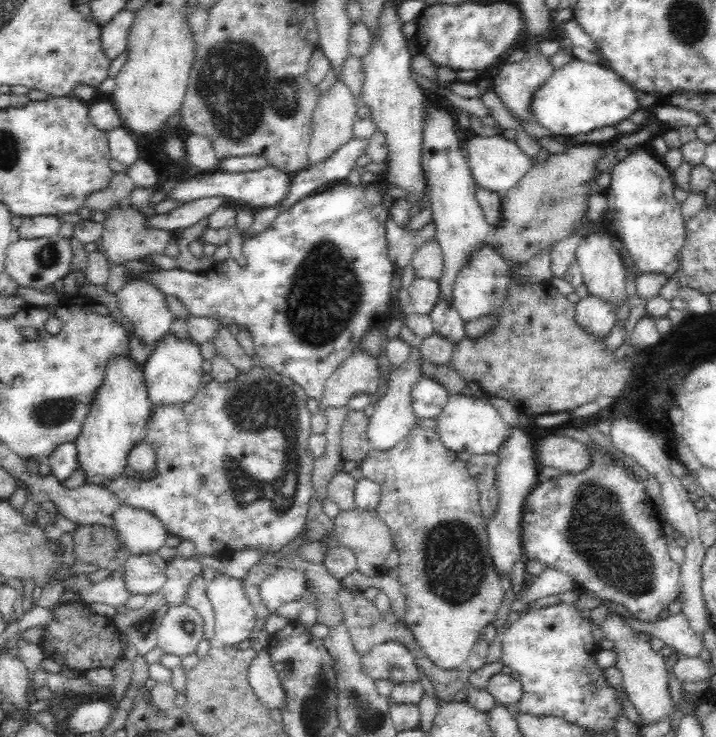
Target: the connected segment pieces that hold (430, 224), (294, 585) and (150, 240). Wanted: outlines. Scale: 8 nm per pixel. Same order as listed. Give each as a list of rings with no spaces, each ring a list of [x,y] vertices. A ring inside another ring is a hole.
[[[386,208],[387,217],[385,220],[385,237],[387,238],[387,255],[393,268],[404,269],[410,265],[414,252],[426,242],[435,238],[435,222],[432,218],[421,228],[415,231],[408,231],[404,227],[398,226]]]
[[[278,566],[269,574],[258,588],[258,597],[269,617],[276,617],[278,608],[287,603],[302,599],[306,594],[303,571],[292,566]]]
[[[118,204],[113,209],[105,212],[105,214],[109,215],[107,216],[107,219],[102,222],[104,226],[103,234],[101,236],[103,245],[100,249],[101,252],[103,252],[109,266],[123,265],[128,262],[128,260],[143,259],[145,256],[153,254],[166,254],[166,250],[168,250],[170,242],[172,242],[172,240],[177,240],[177,234],[166,230],[149,230],[149,228],[145,226],[145,222],[147,221],[146,215],[142,217],[140,211],[138,210],[132,211],[132,209],[130,209],[129,211],[122,211],[122,209],[118,209],[119,205],[121,204]]]

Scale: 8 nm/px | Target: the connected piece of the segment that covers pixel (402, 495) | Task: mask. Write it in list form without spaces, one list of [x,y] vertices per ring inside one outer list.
[[[415,424],[414,428],[390,450],[380,451],[373,449],[366,458],[357,464],[357,469],[360,470],[364,477],[380,483],[382,496],[380,496],[380,504],[378,504],[376,511],[378,511],[378,515],[382,517],[386,525],[390,527],[393,545],[399,550],[399,582],[401,584],[401,592],[406,597],[405,619],[408,629],[413,633],[418,647],[432,661],[434,666],[442,670],[463,668],[466,665],[466,660],[468,660],[477,636],[494,618],[494,613],[498,610],[498,606],[503,602],[505,596],[504,592],[500,589],[499,576],[494,572],[494,565],[490,558],[486,524],[481,517],[479,505],[479,490],[475,480],[468,472],[467,462],[460,461],[456,452],[444,446],[444,443],[440,440],[440,435],[438,435],[435,429],[428,429],[420,424]]]

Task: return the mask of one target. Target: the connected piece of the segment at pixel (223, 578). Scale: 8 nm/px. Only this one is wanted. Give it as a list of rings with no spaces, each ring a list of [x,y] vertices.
[[[219,571],[206,585],[206,597],[212,605],[217,644],[230,647],[247,640],[258,616],[243,581]]]

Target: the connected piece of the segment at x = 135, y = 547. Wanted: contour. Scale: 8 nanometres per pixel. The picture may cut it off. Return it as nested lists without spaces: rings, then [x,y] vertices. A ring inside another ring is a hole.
[[[122,504],[114,512],[116,521],[116,538],[118,542],[124,542],[131,554],[137,555],[146,552],[158,552],[162,546],[166,546],[168,529],[151,512],[140,508],[132,508]]]

